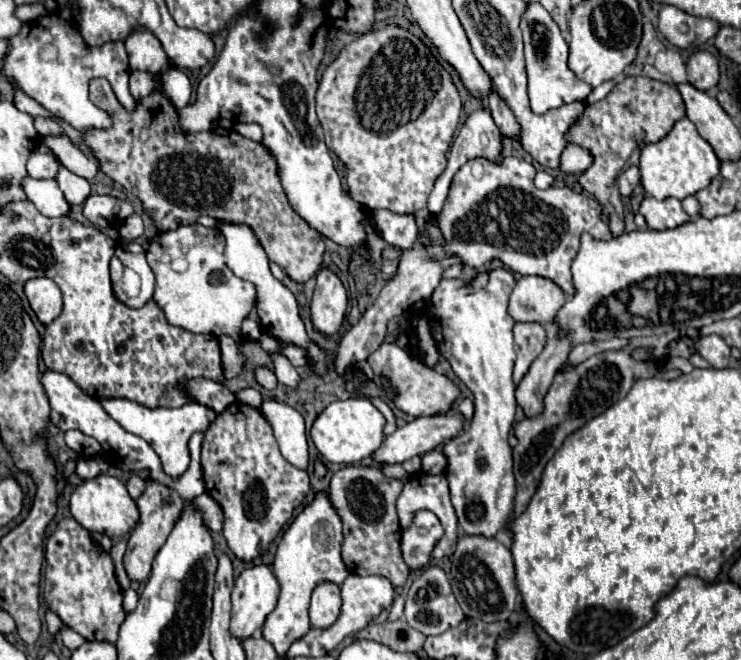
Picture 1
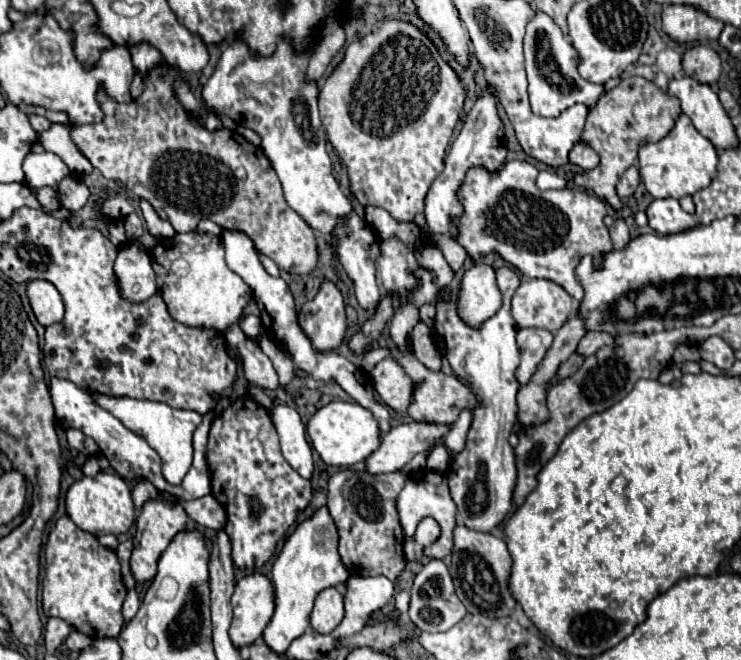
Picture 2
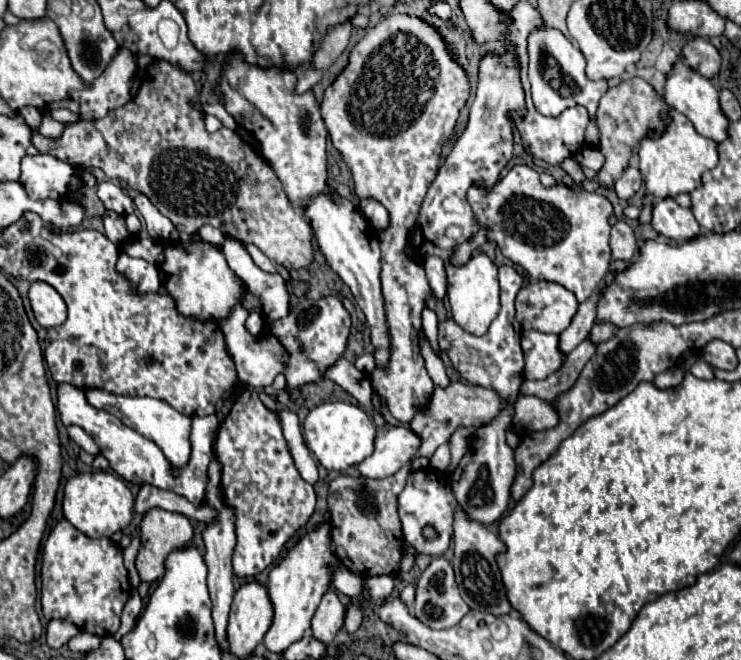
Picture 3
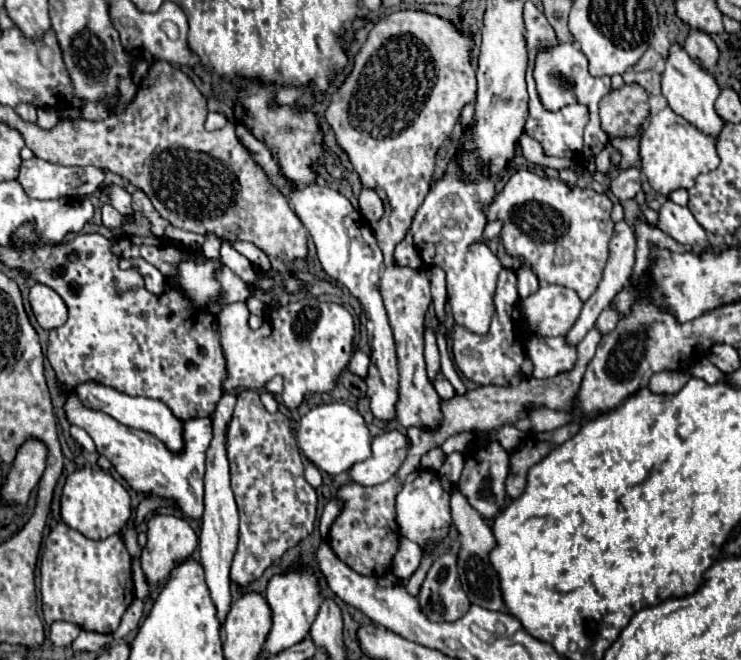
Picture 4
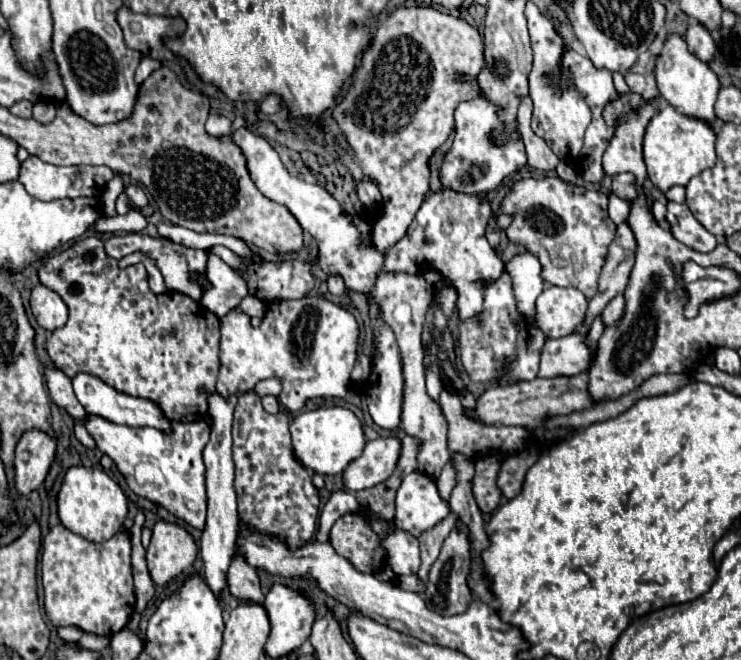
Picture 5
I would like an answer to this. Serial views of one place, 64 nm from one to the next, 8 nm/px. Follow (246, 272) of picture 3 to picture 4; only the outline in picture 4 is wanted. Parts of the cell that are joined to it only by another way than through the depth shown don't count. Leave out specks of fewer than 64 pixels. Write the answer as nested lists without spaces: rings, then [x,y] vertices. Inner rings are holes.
[[[222,242],[220,256],[222,256],[222,262],[224,262],[232,272],[236,272],[246,284],[252,286],[252,280],[256,278],[256,268],[252,266],[252,262],[250,262],[248,258],[244,258],[242,254],[238,254],[228,242]]]

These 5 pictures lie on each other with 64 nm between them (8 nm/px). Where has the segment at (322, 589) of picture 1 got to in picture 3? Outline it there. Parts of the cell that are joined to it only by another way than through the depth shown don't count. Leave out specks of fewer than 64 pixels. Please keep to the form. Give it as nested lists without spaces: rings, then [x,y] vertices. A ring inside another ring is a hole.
[[[326,592],[314,618],[312,618],[312,634],[322,644],[332,644],[336,634],[344,624],[344,606],[334,592]]]

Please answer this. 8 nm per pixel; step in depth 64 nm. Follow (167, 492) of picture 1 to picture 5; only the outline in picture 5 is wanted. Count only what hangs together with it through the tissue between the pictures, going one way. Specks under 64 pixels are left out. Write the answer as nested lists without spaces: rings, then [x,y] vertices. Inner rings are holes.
[[[158,522],[154,526],[152,542],[146,550],[146,560],[156,586],[164,586],[192,568],[196,556],[198,548],[182,526],[170,522]]]

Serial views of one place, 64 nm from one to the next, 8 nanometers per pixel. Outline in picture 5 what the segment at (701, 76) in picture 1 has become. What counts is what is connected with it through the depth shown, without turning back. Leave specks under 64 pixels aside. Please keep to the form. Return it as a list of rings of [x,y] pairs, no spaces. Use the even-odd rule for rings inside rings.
[[[690,20],[688,30],[686,30],[686,44],[688,44],[688,50],[704,62],[710,62],[716,50],[708,28],[700,24],[698,20]]]

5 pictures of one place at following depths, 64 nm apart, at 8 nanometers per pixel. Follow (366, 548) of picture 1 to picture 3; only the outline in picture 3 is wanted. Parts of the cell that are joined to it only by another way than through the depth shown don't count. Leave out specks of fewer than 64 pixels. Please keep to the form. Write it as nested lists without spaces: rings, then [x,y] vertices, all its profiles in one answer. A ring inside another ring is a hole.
[[[408,462],[394,476],[384,480],[364,480],[360,476],[338,476],[332,480],[328,496],[328,508],[332,510],[332,544],[334,554],[350,572],[356,572],[364,578],[398,574],[404,538],[396,498],[404,490],[410,470],[412,464]]]

